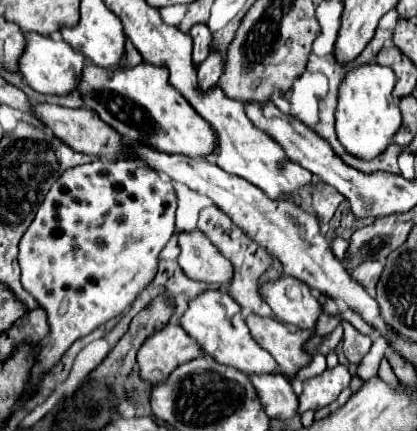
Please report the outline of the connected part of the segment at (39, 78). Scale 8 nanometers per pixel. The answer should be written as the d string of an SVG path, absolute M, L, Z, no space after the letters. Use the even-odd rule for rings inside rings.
M30 32L26 34L26 46L18 60L18 72L24 76L28 86L42 94L68 94L76 88L84 64L86 58L80 56L80 52L72 50L72 46L66 44L62 38Z

